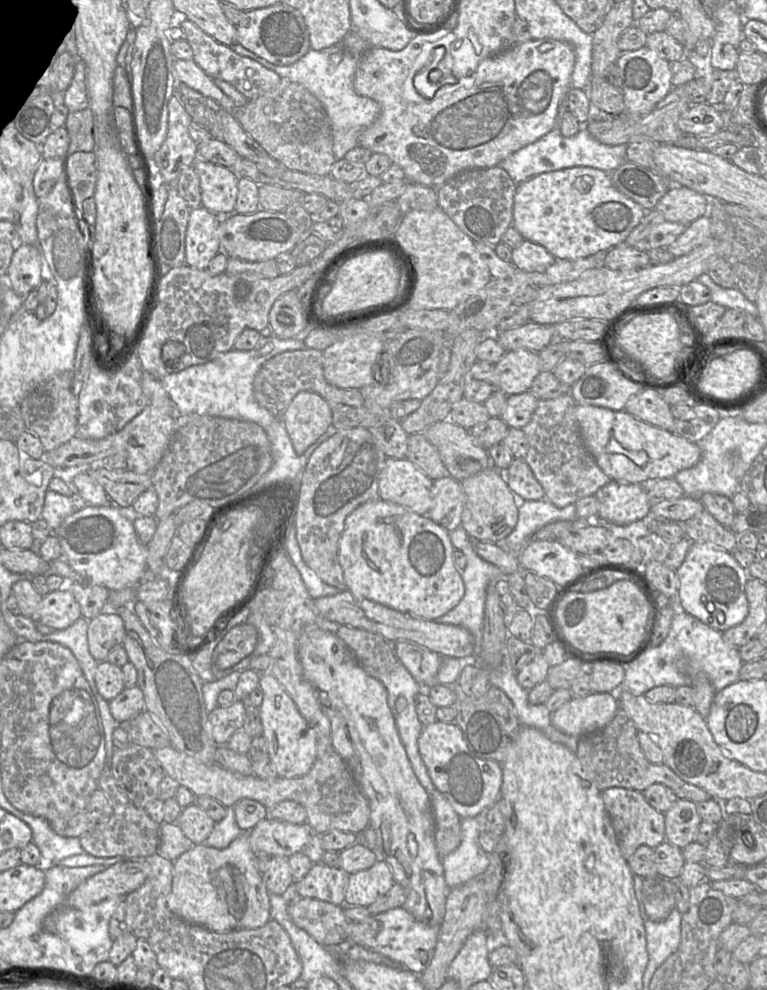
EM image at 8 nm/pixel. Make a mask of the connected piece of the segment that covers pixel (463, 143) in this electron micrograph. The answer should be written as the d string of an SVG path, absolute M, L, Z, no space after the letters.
M443 28L428 35L414 35L402 50L371 47L359 58L354 75L355 91L374 99L381 106L377 119L361 131L359 145L372 153L386 154L392 163L401 166L408 182L434 188L460 171L496 166L510 154L534 143L557 127L559 102L571 87L575 64L575 52L570 44L551 38L531 39L483 59L473 75L465 77L459 84L446 83L426 102L405 100L402 96L403 85L422 46L441 39L449 32L452 30Z

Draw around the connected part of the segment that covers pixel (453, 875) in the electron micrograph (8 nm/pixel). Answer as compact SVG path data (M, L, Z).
M487 810L473 818L461 820L460 845L442 858L445 883L449 889L480 877L489 865L489 854L479 844L479 834L485 830Z

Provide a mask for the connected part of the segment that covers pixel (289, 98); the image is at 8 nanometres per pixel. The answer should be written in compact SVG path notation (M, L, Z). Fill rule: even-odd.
M287 78L274 89L251 99L233 110L245 132L286 168L306 173L328 175L336 162L332 129L322 103L304 86Z

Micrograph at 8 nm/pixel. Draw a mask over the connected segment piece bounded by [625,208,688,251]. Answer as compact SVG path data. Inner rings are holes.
M654 208L647 211L640 223L630 232L625 244L642 251L668 247L687 226L666 220L663 214Z

